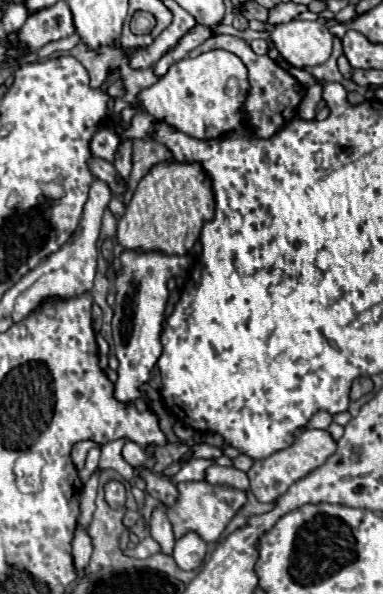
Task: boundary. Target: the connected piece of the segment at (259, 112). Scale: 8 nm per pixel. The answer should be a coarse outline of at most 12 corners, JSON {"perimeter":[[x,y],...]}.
{"perimeter":[[215,34],[195,48],[229,50],[249,70],[241,110],[255,138],[293,120],[305,88],[245,40]]}

